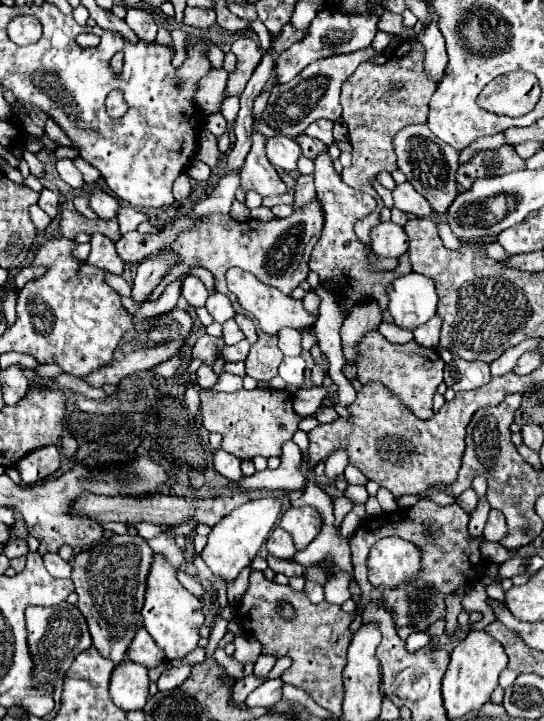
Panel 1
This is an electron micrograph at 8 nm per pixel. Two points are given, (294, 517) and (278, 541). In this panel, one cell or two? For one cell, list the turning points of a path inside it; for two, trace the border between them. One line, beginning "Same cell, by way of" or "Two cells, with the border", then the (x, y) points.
Two cells, with the border (278, 523), (282, 529), (285, 529), (286, 531), (288, 531), (290, 535), (292, 535), (297, 550)

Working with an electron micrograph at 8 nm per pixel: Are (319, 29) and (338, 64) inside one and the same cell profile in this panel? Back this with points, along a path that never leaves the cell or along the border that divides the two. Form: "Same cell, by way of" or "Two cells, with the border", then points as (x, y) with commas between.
Two cells, with the border (278, 83), (284, 84), (291, 81), (296, 75), (300, 74), (300, 71), (304, 70), (304, 67), (320, 59), (337, 54), (352, 54), (371, 47)

